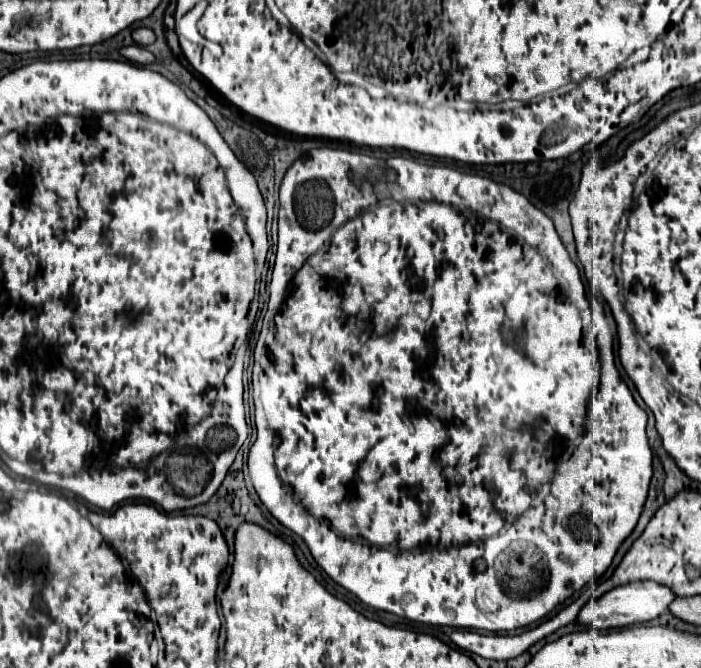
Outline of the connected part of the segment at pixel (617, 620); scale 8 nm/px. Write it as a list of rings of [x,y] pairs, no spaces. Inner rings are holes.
[[[652,580],[630,582],[630,584],[622,584],[622,586],[612,588],[604,596],[592,598],[582,608],[582,612],[578,616],[578,622],[582,622],[584,626],[594,626],[598,630],[624,628],[624,626],[632,626],[632,624],[642,624],[642,622],[658,618],[662,612],[666,612],[674,598],[676,598],[676,594],[668,586],[664,586],[664,584],[658,584],[658,582],[652,582]]]

